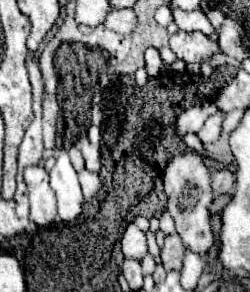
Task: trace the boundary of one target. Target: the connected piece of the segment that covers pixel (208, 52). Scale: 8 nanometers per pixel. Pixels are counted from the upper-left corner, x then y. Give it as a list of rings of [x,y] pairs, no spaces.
[[[184,30],[170,36],[170,48],[176,54],[176,58],[180,58],[184,62],[206,62],[212,56],[222,52],[218,42],[210,40],[206,34],[184,32]]]

